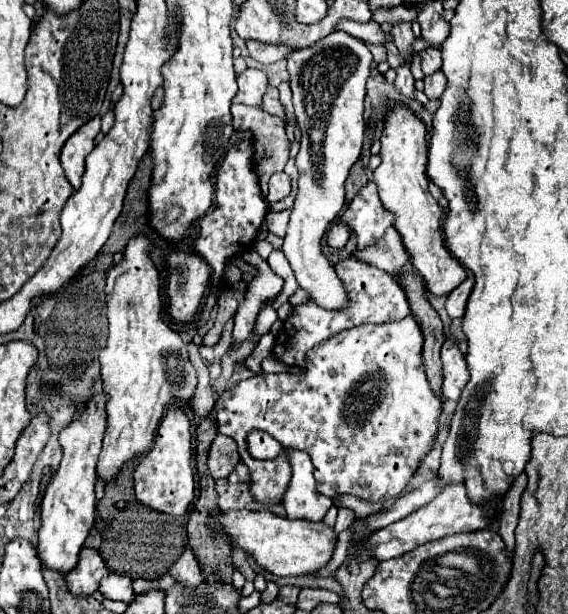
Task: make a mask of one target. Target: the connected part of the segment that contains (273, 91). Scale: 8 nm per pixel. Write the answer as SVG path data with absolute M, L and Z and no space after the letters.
M269 85L269 89L265 91L265 97L263 97L261 109L263 109L263 111L267 111L267 113L271 113L271 115L285 117L285 113L283 113L283 105L279 103L279 91L277 91L277 87Z

